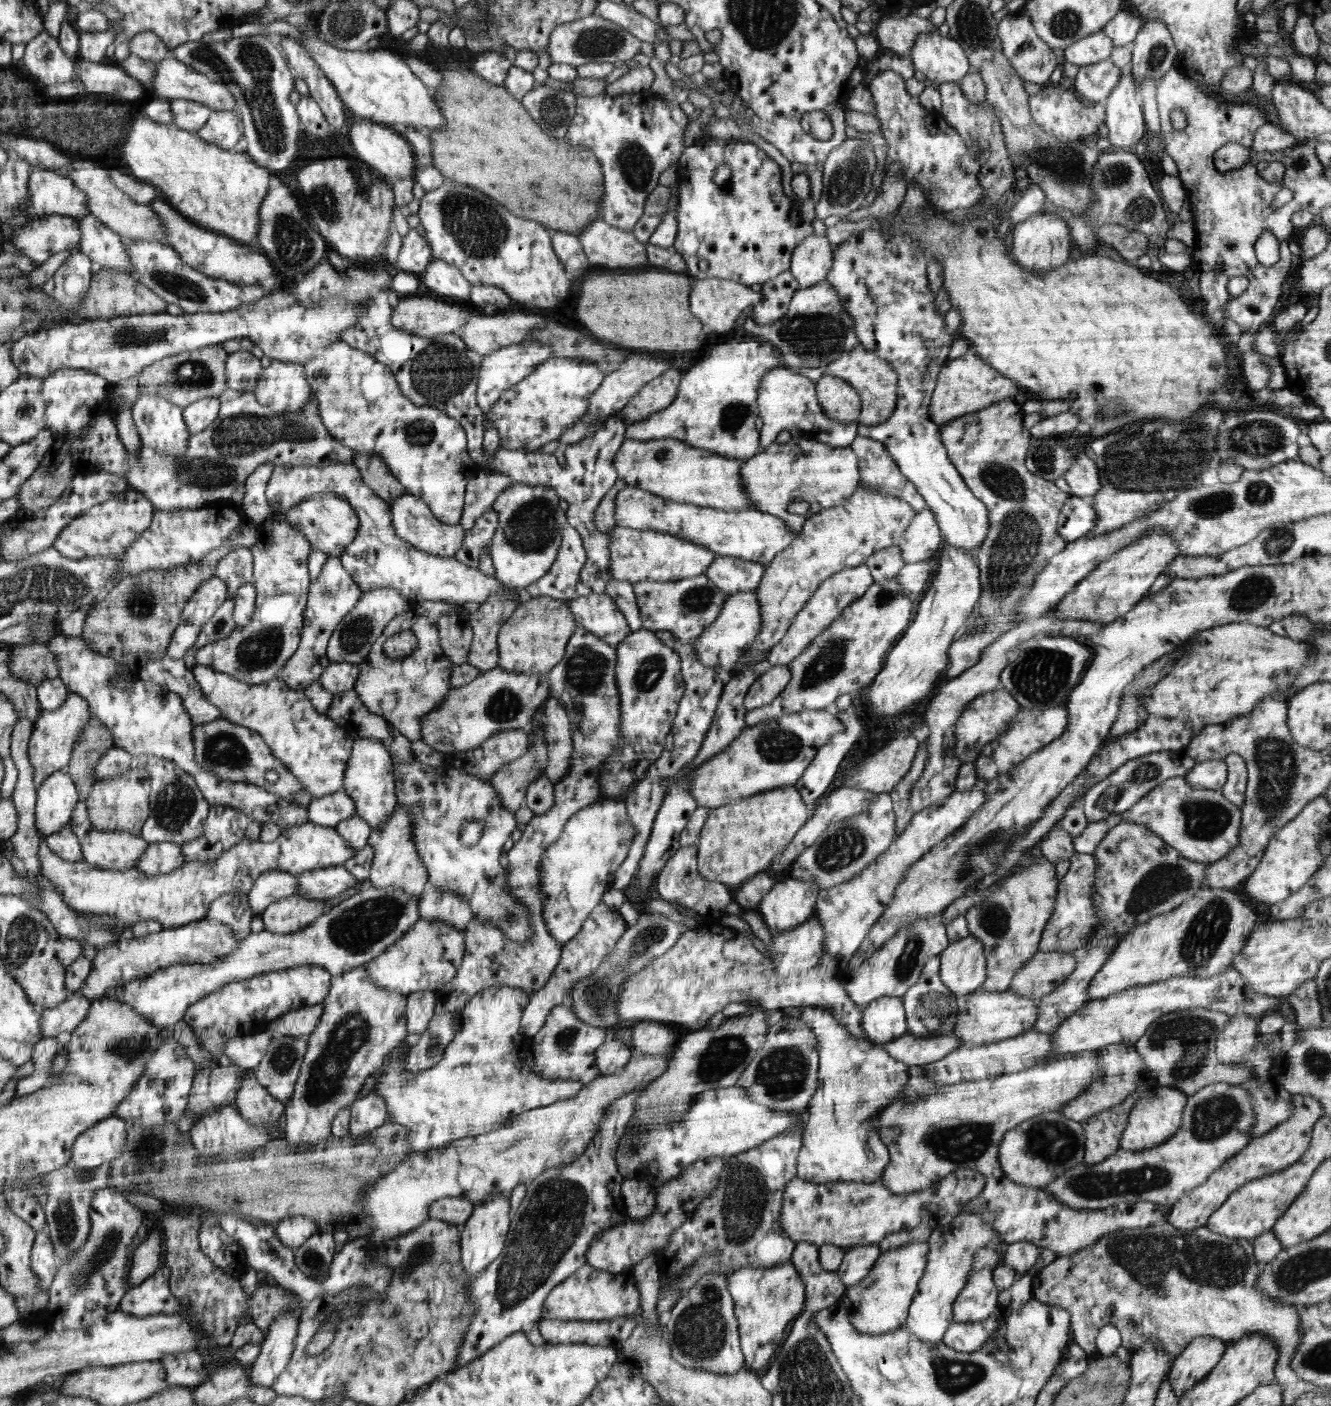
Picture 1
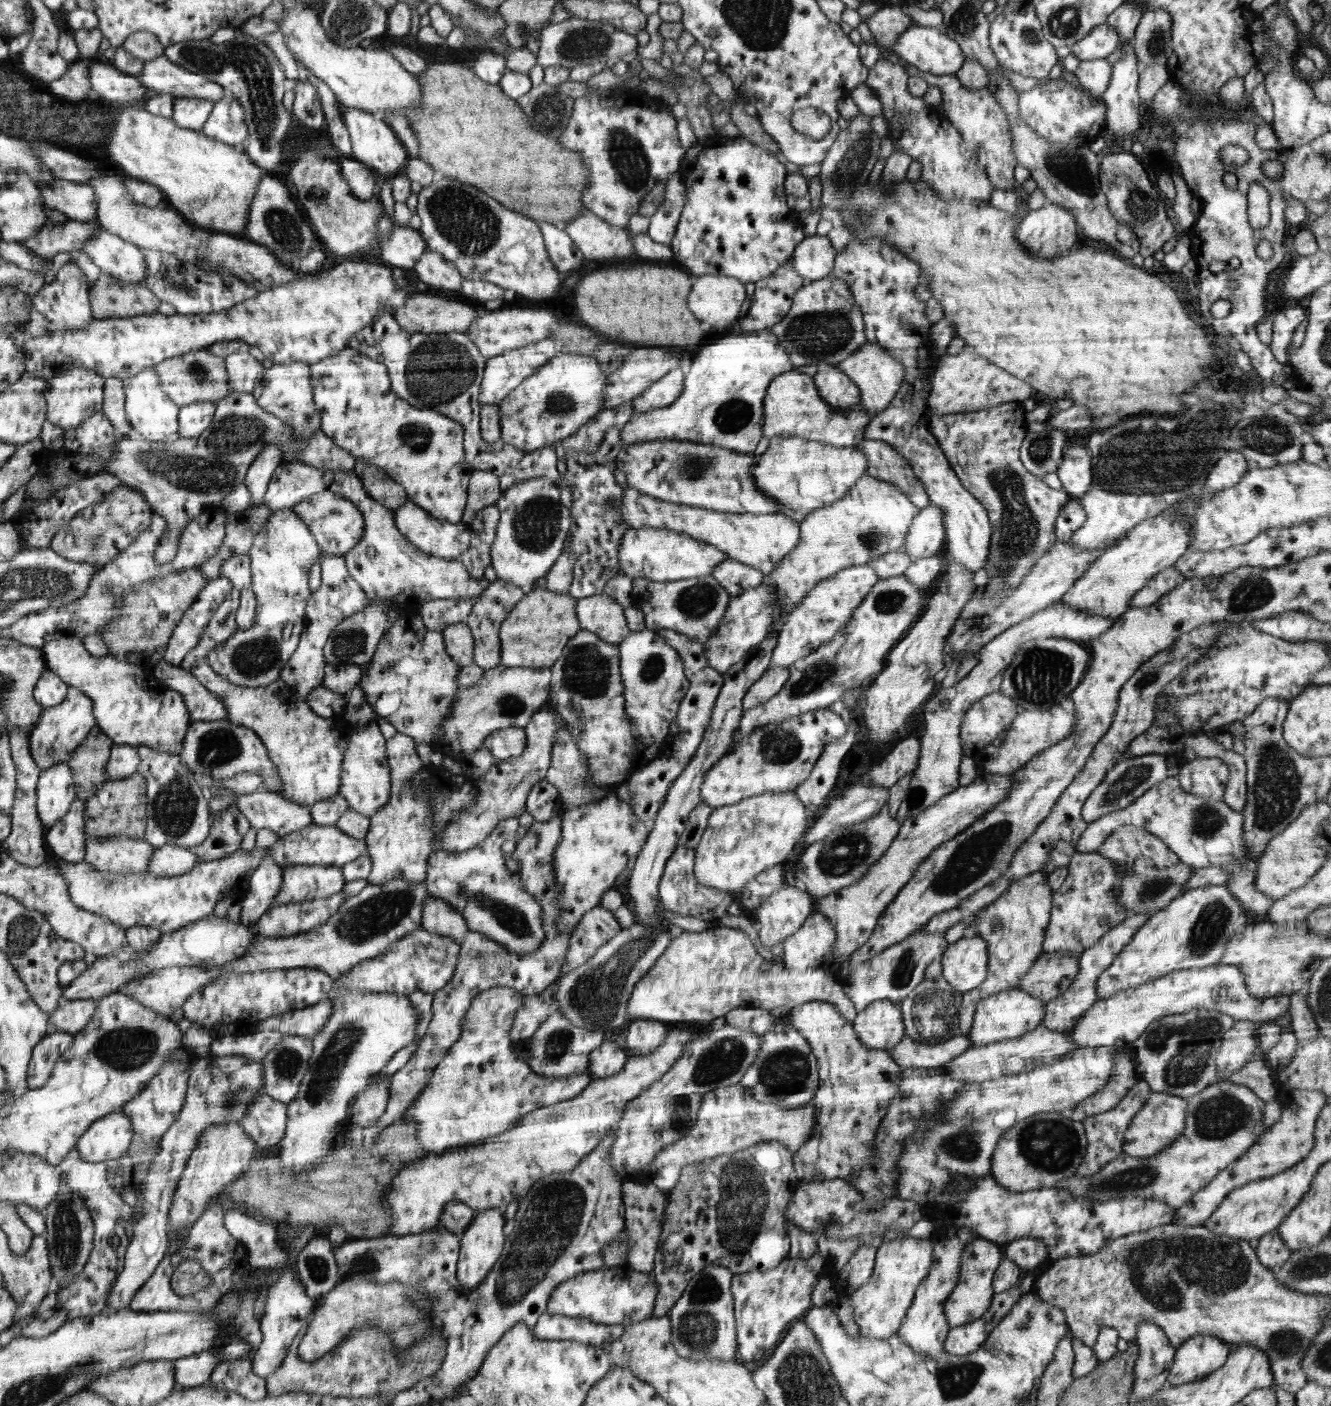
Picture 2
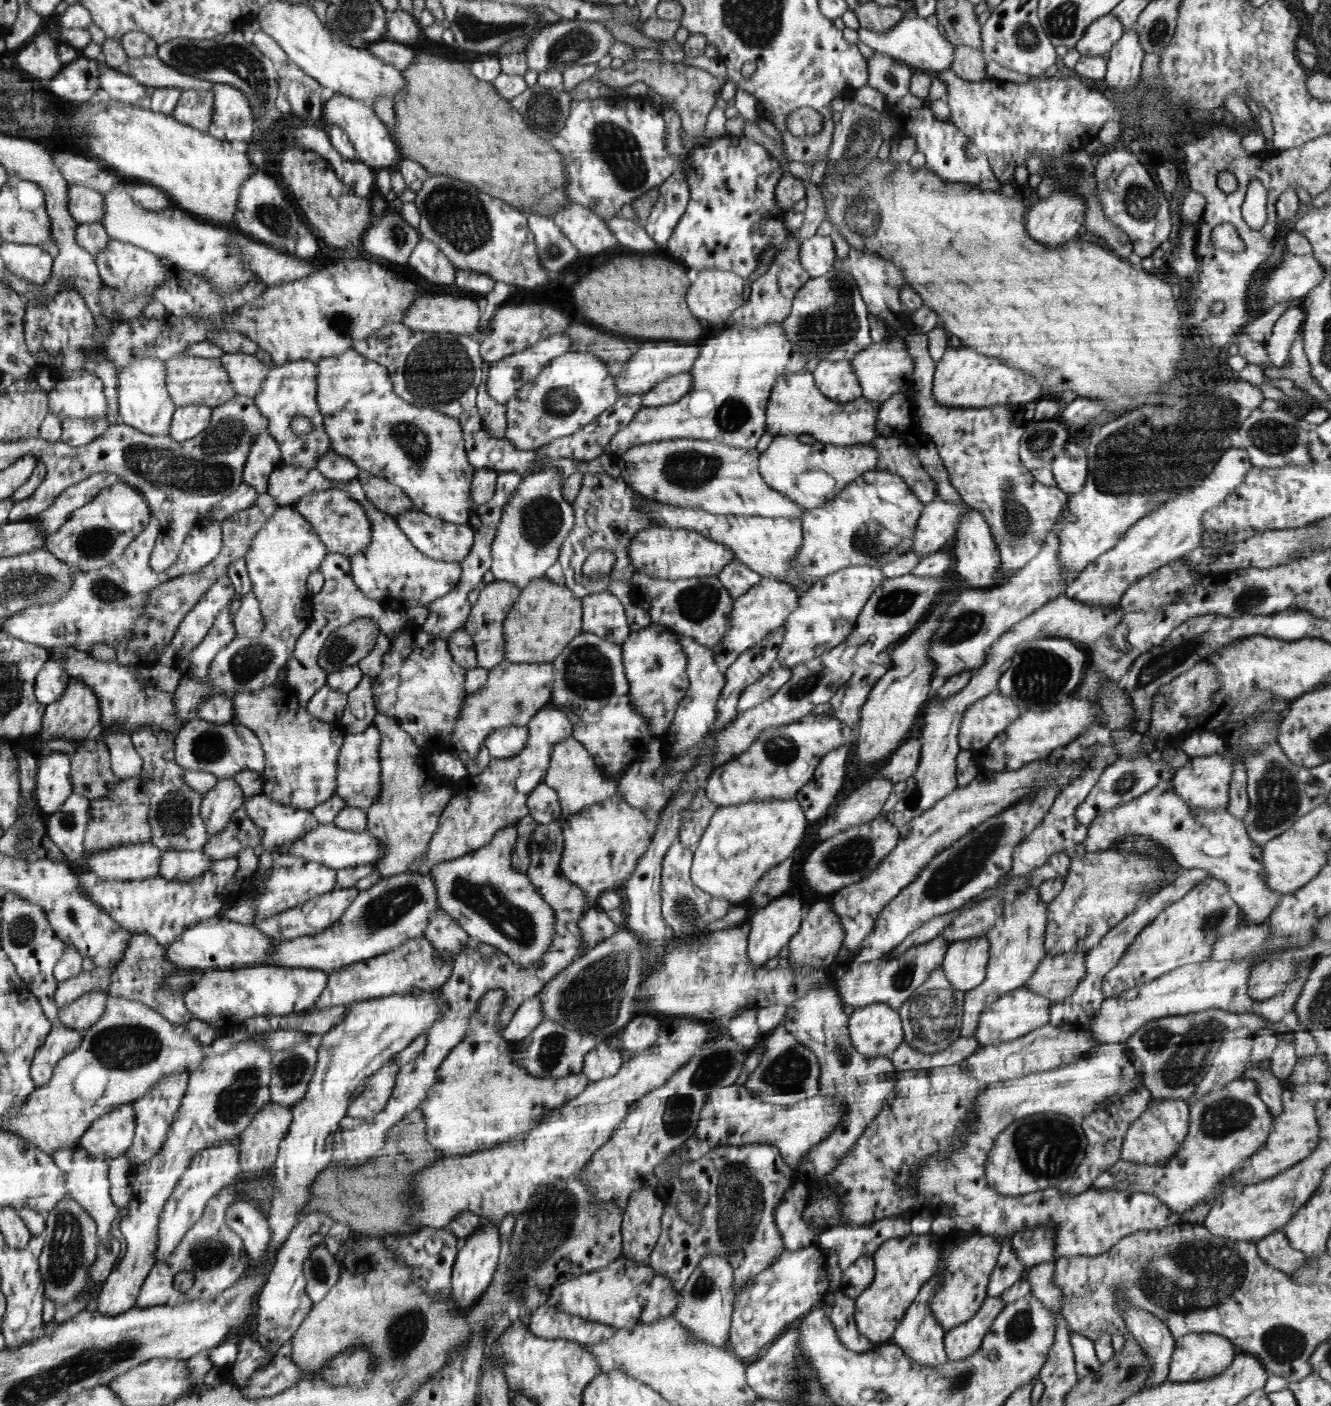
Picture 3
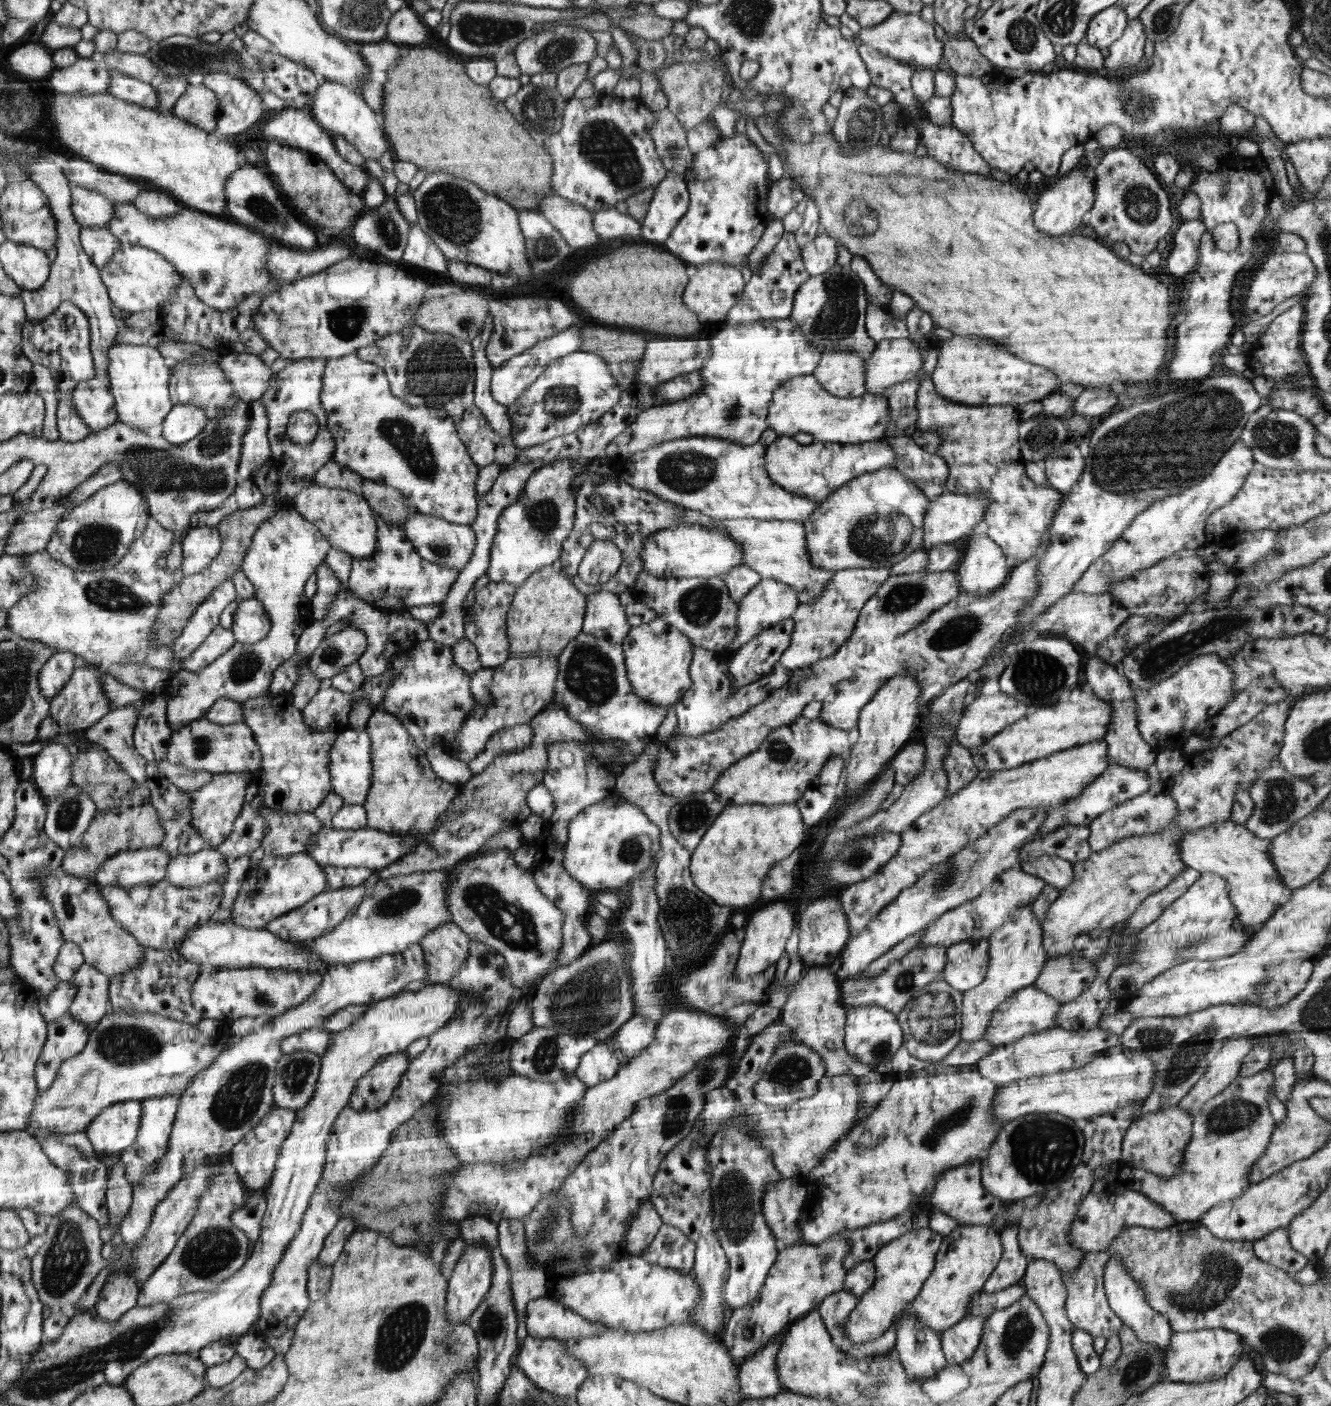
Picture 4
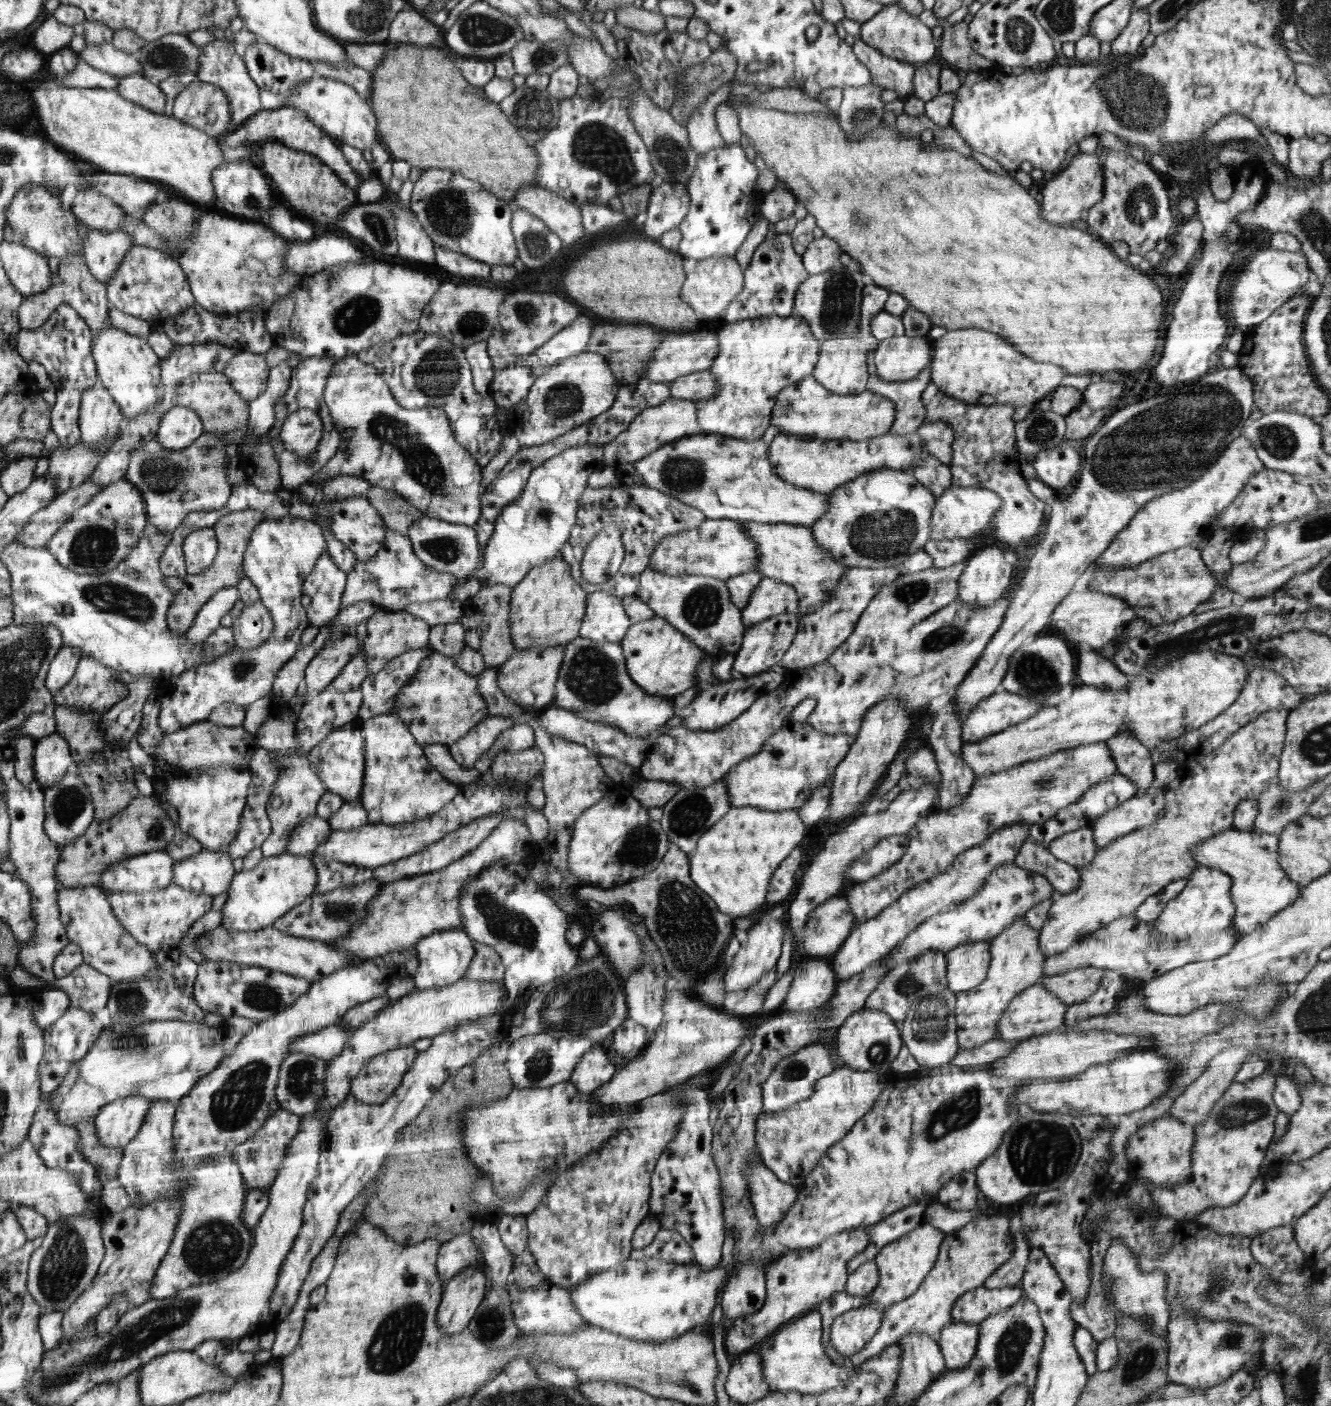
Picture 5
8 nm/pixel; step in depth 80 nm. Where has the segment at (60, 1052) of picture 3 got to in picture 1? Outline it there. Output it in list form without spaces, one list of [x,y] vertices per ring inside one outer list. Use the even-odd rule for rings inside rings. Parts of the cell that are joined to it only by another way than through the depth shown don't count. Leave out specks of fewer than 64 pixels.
[[[66,1036],[54,1037],[52,1039],[42,1038],[36,1044],[33,1052],[34,1070],[32,1074],[21,1078],[16,1085],[14,1098],[26,1096],[33,1092],[40,1091],[51,1079],[51,1066],[57,1053],[63,1048],[63,1043],[67,1042]]]

